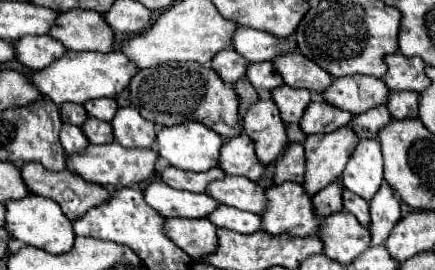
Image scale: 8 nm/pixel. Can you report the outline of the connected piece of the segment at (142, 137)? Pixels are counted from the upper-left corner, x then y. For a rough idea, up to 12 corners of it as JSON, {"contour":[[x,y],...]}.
{"contour":[[119,108],[111,120],[125,148],[151,148],[155,124],[137,108]]}

